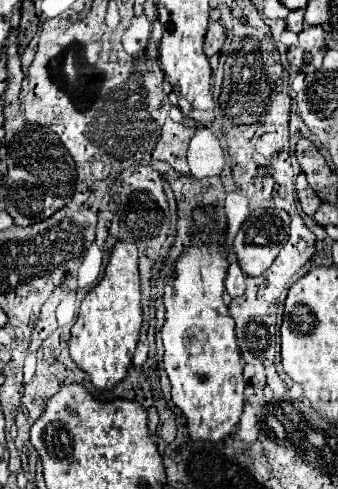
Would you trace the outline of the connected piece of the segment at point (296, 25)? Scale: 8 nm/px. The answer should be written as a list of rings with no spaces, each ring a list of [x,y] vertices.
[[[304,10],[290,12],[288,18],[286,18],[286,26],[288,26],[288,30],[292,30],[296,34],[302,32],[302,28],[304,28]]]

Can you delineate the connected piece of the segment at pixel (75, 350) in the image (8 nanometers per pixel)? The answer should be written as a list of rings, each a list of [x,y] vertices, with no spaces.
[[[130,242],[114,246],[104,278],[86,294],[70,336],[70,356],[82,368],[96,390],[112,390],[124,380],[132,364],[140,328],[142,328],[142,292],[138,274],[138,250]]]

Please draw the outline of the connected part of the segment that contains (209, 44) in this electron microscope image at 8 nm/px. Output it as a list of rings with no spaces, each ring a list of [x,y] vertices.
[[[210,22],[208,32],[206,32],[206,40],[204,40],[204,54],[208,58],[212,58],[214,54],[218,54],[220,48],[222,48],[222,44],[224,44],[224,38],[226,38],[224,28],[218,22]]]

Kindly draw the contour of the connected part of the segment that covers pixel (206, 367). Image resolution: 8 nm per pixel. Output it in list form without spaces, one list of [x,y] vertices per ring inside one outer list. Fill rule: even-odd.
[[[212,236],[212,246],[204,248],[200,244],[192,244],[182,260],[176,264],[176,274],[166,280],[166,322],[162,326],[162,342],[164,342],[164,368],[172,384],[172,402],[184,412],[188,422],[188,434],[192,440],[210,440],[218,442],[230,436],[242,416],[244,410],[243,366],[239,348],[235,340],[235,322],[228,314],[228,308],[222,300],[224,278],[226,278],[226,250]]]

